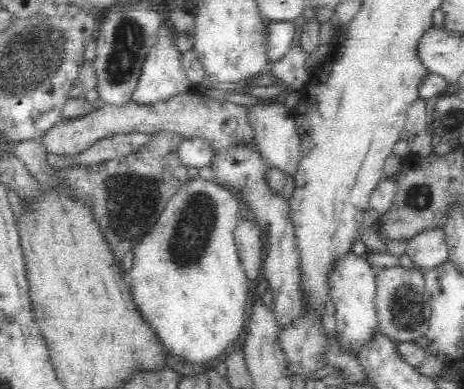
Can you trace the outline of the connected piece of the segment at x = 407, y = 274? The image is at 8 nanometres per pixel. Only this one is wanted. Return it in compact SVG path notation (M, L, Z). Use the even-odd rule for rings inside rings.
M394 266L376 270L376 296L374 299L376 319L379 328L395 341L415 341L426 335L432 313L427 299L427 290L421 269Z

